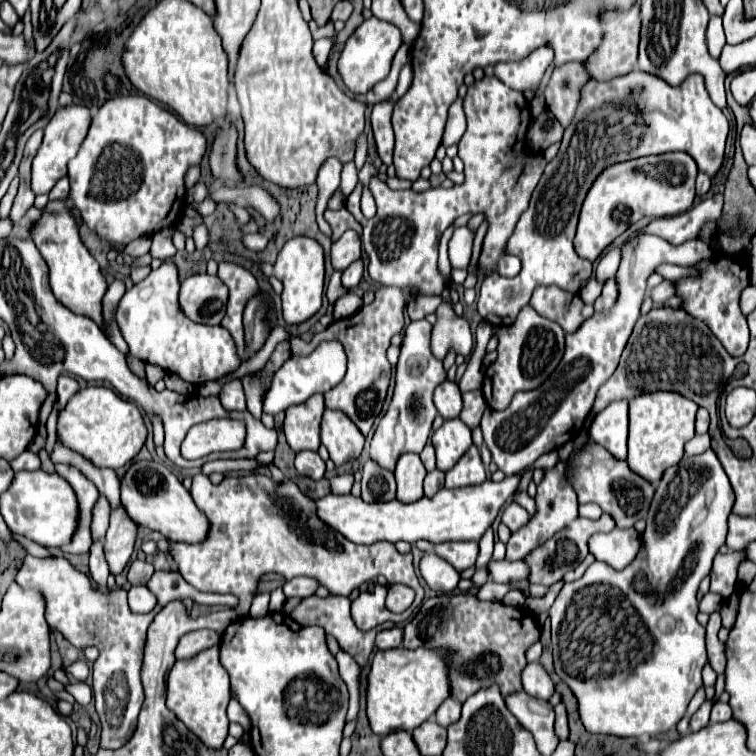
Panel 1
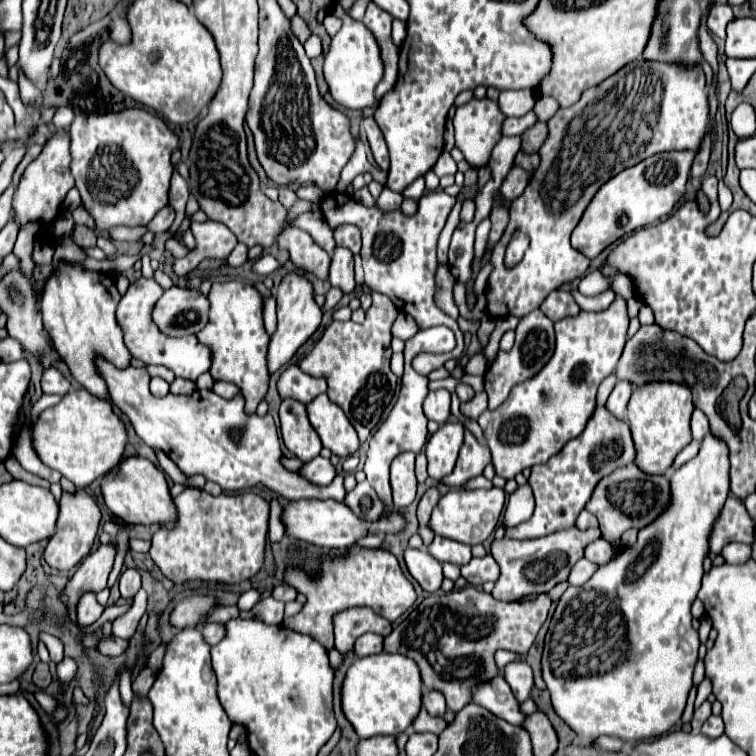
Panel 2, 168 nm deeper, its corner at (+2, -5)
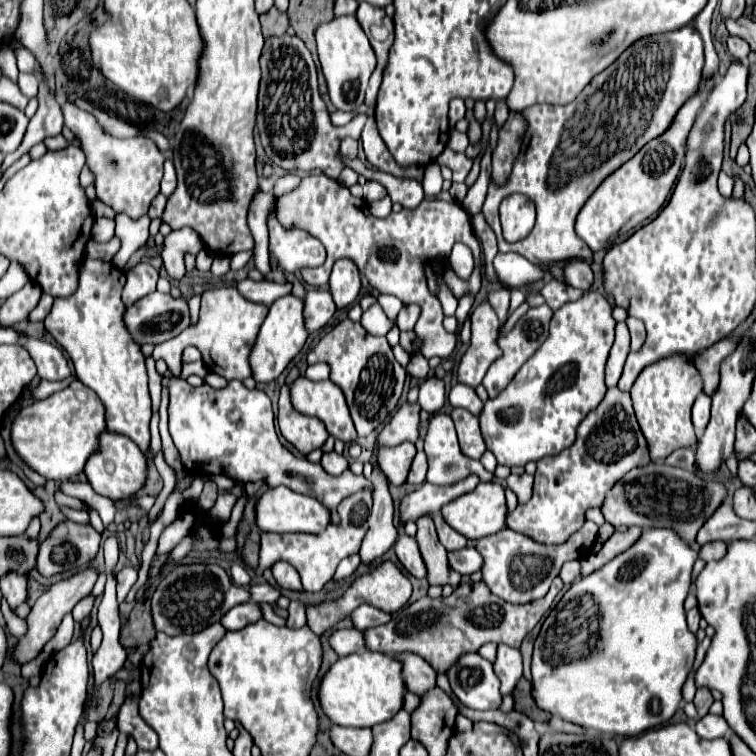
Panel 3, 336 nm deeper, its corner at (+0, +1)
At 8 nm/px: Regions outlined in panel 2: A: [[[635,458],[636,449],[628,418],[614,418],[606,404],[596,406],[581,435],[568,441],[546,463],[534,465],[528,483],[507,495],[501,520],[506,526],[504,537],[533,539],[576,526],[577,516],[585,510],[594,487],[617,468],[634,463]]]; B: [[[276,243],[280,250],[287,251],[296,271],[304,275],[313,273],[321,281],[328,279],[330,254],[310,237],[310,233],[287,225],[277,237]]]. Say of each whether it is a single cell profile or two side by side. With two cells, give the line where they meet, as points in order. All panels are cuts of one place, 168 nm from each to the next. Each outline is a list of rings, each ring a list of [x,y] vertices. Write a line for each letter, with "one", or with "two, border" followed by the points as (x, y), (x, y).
A: two, border (528, 481), (535, 503), (533, 511), (528, 519), (506, 528)
B: one

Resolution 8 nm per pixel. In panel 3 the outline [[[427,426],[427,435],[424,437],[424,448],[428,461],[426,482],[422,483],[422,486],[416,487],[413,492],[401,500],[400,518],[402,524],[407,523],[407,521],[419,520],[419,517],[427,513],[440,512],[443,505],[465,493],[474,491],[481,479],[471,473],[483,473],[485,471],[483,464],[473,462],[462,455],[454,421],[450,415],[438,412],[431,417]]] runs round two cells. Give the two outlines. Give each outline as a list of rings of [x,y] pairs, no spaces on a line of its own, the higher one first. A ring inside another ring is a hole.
[[[438,412],[427,423],[425,454],[428,461],[426,482],[452,485],[471,473],[483,473],[485,468],[462,455],[454,421],[447,413]]]
[[[475,474],[467,475],[462,480],[452,485],[433,485],[433,483],[422,483],[422,486],[409,495],[406,495],[400,504],[400,518],[402,524],[407,521],[419,520],[419,517],[427,513],[434,514],[440,512],[443,505],[455,500],[455,498],[474,491],[481,479]]]

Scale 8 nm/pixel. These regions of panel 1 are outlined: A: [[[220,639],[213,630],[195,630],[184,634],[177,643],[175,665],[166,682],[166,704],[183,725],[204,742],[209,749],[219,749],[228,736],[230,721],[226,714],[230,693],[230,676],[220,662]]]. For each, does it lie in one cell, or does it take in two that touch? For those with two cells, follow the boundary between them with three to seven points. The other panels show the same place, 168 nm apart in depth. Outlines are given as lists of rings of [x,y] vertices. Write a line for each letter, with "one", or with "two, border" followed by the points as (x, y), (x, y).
A: two, border (218, 644), (210, 645), (185, 659), (176, 660)

